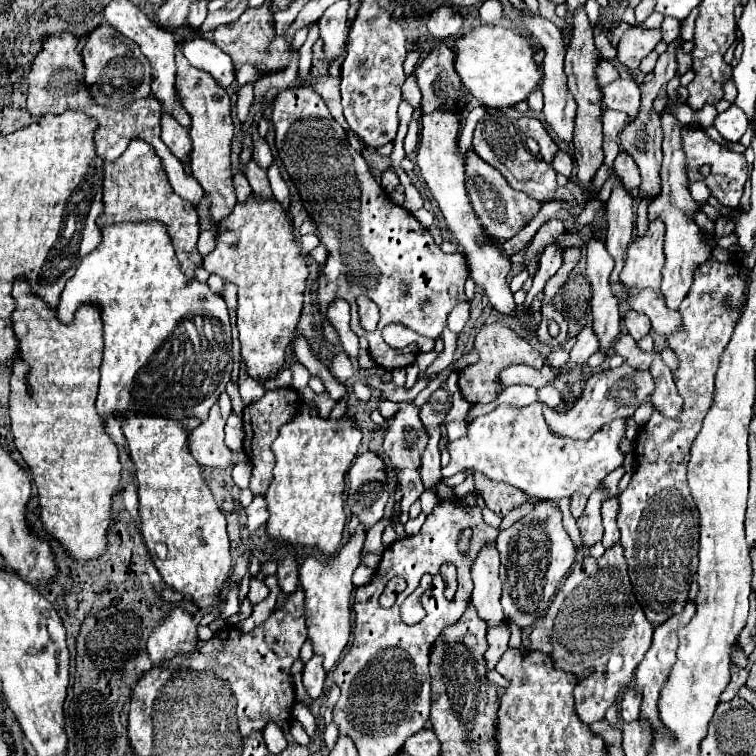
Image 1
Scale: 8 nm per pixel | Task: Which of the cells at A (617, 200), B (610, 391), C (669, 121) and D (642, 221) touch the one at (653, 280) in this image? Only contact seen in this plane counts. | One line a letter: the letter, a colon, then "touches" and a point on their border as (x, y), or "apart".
A: touches (624, 260)
B: apart
C: touches (663, 249)
D: touches (646, 231)

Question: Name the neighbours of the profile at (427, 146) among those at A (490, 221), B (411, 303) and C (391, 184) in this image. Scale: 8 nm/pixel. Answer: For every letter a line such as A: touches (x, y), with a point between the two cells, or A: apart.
A: touches (472, 206)
B: touches (463, 254)
C: apart

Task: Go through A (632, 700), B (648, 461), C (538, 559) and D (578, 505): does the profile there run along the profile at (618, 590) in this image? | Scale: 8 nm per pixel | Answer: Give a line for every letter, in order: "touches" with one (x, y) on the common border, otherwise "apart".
A: touches (622, 694)
B: touches (632, 587)
C: touches (554, 594)
D: apart

